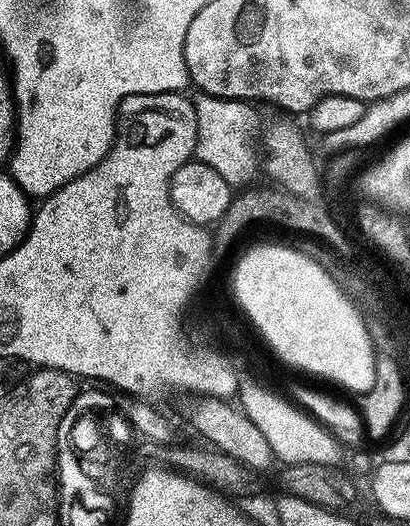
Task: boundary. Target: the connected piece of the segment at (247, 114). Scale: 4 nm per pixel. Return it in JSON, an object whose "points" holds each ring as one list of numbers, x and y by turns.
{"points":[[206,94,196,95,193,103,199,127,194,159,217,170,232,188,250,187,256,170,259,170,259,154,256,145,254,148,251,144,251,138,256,139,262,127,260,118,255,116,256,107,246,100,222,99]]}

